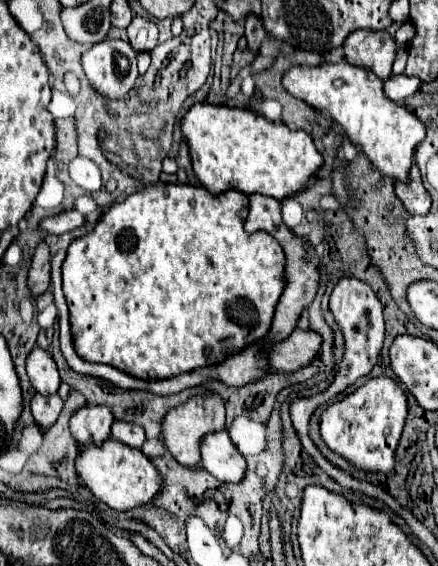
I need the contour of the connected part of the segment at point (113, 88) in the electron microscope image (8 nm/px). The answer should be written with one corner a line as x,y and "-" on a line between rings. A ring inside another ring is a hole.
103,40
103,42
95,44
91,50
87,50
83,54
81,64
83,64
83,70
85,70
87,78
95,86
95,90
101,92
103,96
111,98
111,100
123,98
133,88
133,84
135,84
135,80
139,76
137,74
137,52
125,40
-
121,60
127,62
127,72
119,72

